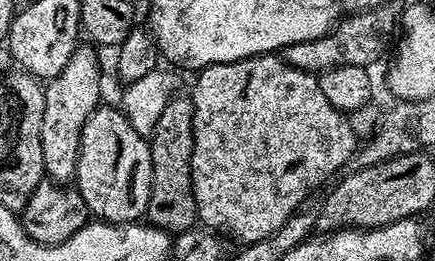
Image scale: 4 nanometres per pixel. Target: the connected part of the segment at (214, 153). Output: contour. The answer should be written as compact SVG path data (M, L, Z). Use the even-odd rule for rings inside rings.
M260 54L242 58L240 62L212 66L210 74L211 94L219 101L211 122L219 130L227 126L227 138L196 137L191 157L195 212L204 227L220 235L228 234L239 244L265 240L265 236L277 232L285 220L293 217L322 182L330 183L350 158L352 161L357 139L351 120L325 100L316 75L293 68L275 54Z

